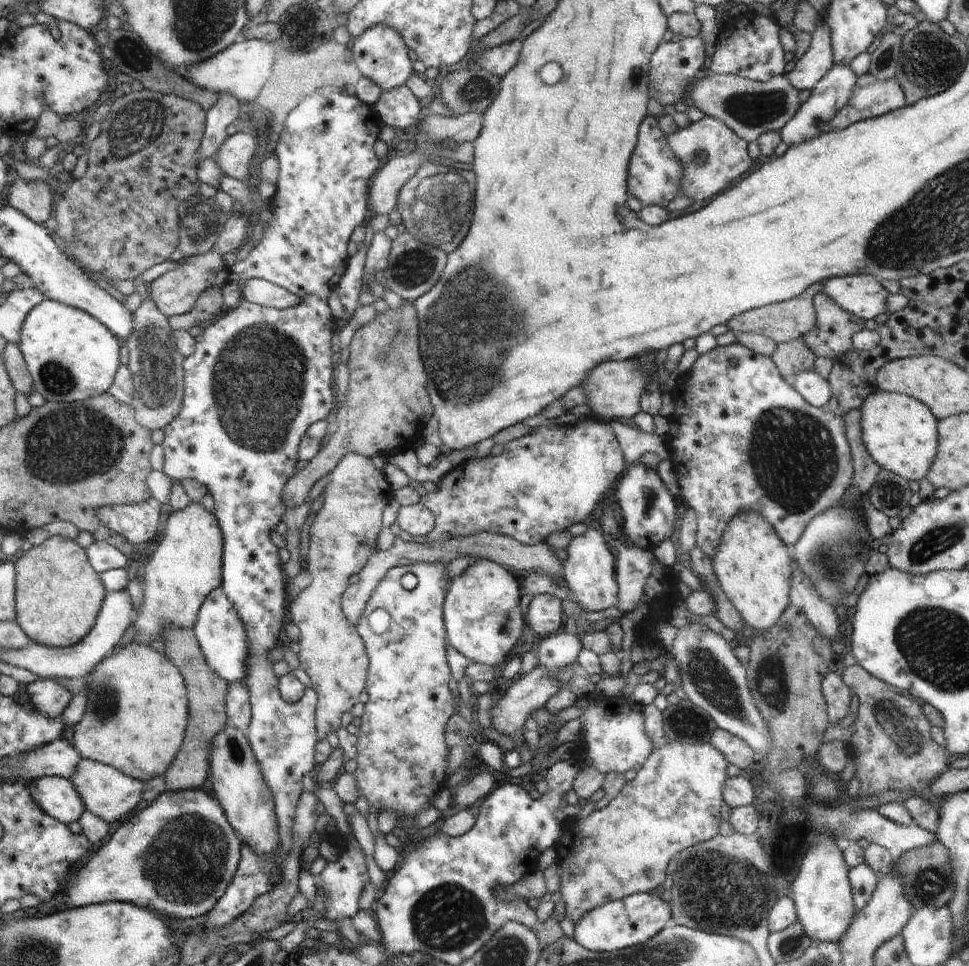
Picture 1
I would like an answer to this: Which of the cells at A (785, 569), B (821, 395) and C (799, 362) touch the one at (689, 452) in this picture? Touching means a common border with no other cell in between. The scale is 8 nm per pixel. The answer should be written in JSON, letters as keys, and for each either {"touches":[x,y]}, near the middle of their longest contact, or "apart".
{"A":{"touches":[765,520]},"B":{"touches":[803,397]},"C":{"touches":[778,369]}}

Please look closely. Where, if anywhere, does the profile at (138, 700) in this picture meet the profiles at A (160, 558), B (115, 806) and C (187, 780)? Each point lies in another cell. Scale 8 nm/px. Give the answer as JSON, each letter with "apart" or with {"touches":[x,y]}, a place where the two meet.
{"A":{"touches":[141,642]},"B":{"touches":[113,767]},"C":{"touches":[175,756]}}

